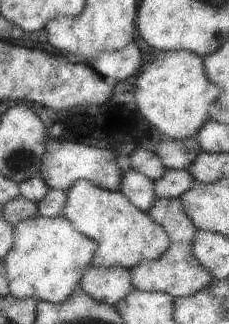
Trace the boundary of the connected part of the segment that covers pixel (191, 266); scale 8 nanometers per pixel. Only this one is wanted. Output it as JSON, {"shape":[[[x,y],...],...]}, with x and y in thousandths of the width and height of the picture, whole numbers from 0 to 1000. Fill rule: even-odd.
{"shape":[[[686,611],[668,642],[646,651],[672,685],[699,688],[738,719],[751,753],[725,784],[672,802],[611,806],[568,833],[581,855],[581,880],[603,895],[681,898],[764,917],[817,917],[860,904],[908,883],[930,864],[930,849],[865,809],[843,781],[843,741],[860,722],[856,691],[808,657],[808,639],[786,611]]]}

